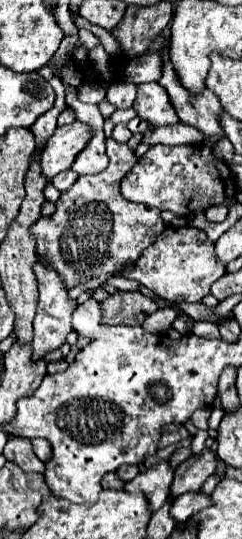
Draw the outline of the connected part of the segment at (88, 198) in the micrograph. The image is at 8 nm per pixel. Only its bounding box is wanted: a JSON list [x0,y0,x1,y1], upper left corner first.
[31,138,165,288]

